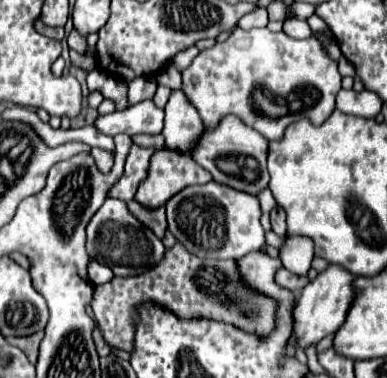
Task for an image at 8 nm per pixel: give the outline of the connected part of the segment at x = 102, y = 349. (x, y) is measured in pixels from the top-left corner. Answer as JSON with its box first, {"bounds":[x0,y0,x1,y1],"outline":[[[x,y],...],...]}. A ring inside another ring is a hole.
{"bounds":[92,327,112,357],"outline":[[[96,327],[96,329],[94,329],[94,331],[92,332],[92,336],[93,336],[93,339],[94,339],[94,343],[96,345],[98,355],[100,357],[110,355],[111,352],[112,352],[112,347],[109,346],[105,342],[99,327]]]}

